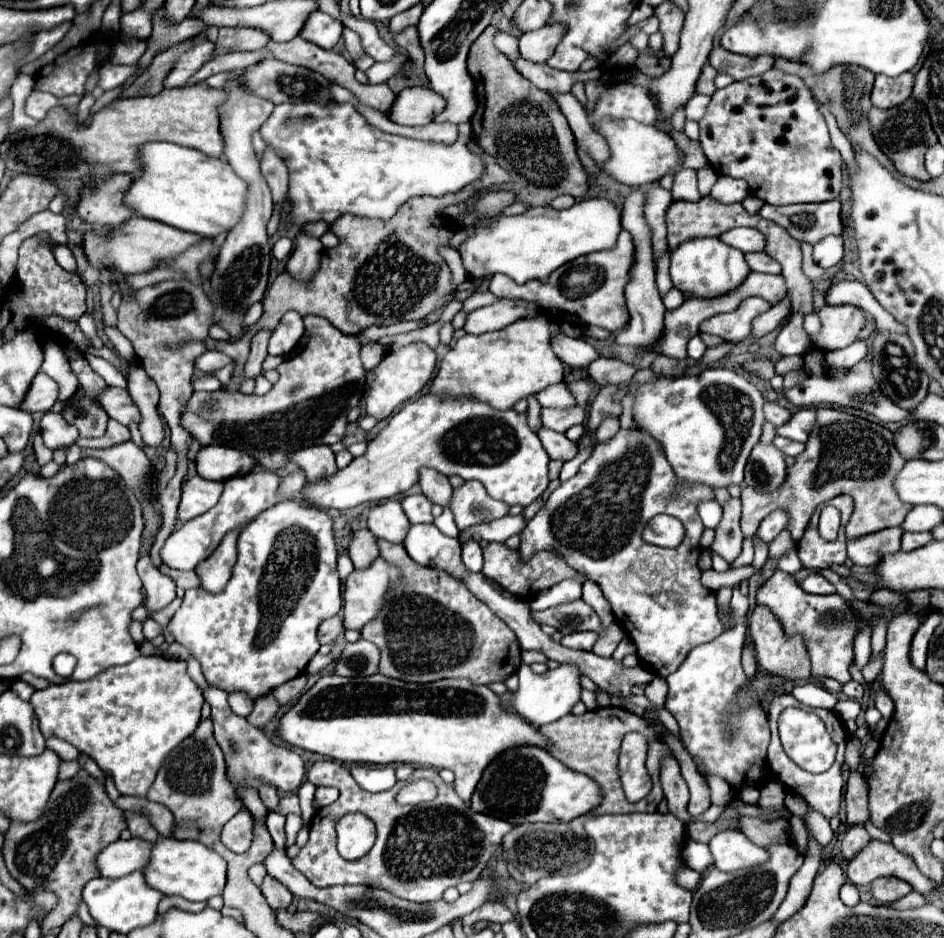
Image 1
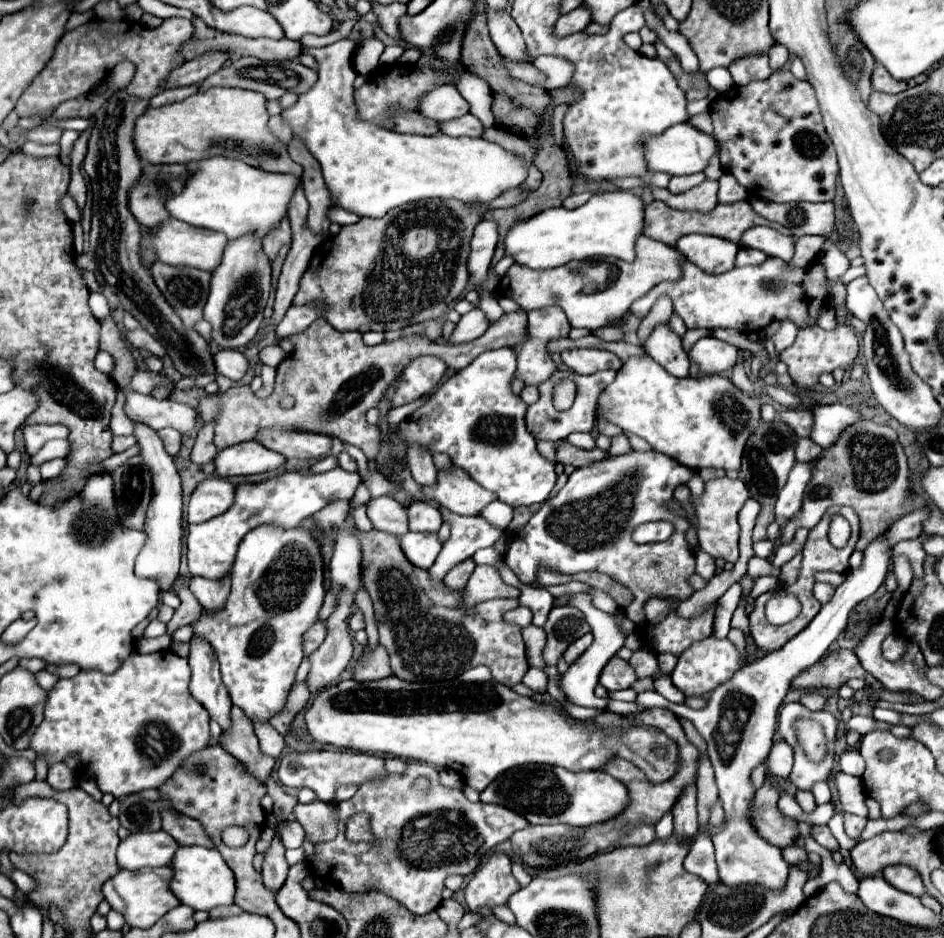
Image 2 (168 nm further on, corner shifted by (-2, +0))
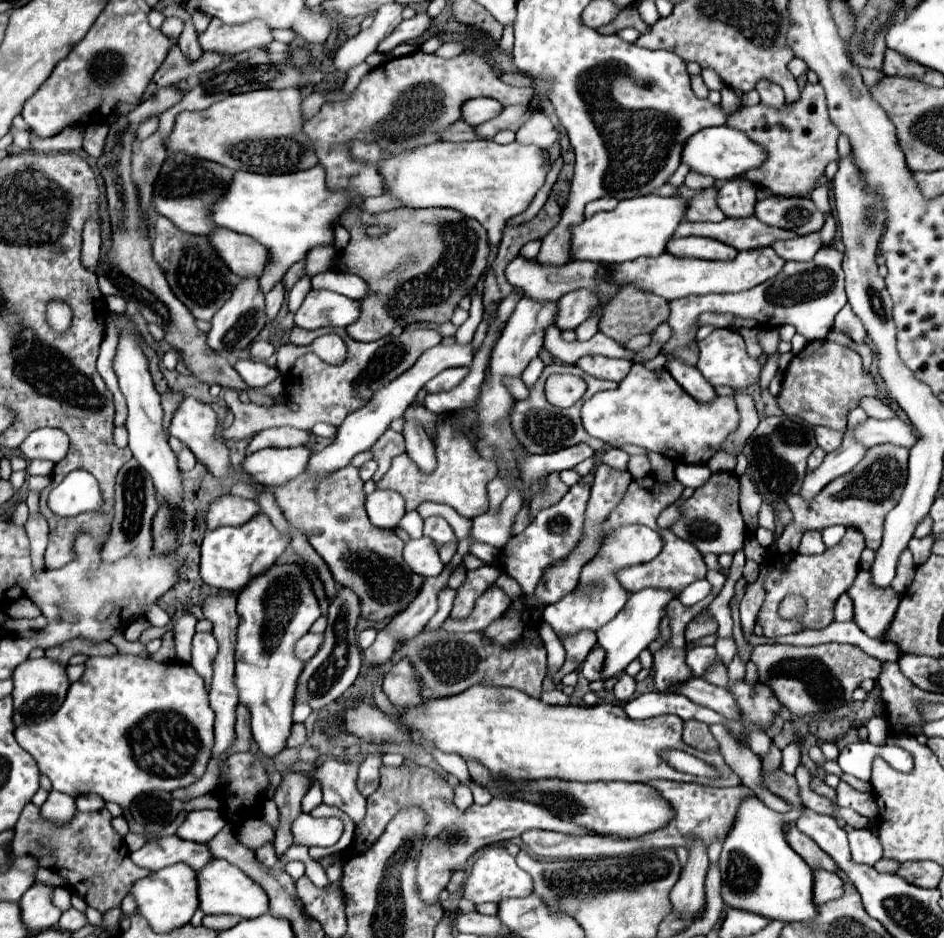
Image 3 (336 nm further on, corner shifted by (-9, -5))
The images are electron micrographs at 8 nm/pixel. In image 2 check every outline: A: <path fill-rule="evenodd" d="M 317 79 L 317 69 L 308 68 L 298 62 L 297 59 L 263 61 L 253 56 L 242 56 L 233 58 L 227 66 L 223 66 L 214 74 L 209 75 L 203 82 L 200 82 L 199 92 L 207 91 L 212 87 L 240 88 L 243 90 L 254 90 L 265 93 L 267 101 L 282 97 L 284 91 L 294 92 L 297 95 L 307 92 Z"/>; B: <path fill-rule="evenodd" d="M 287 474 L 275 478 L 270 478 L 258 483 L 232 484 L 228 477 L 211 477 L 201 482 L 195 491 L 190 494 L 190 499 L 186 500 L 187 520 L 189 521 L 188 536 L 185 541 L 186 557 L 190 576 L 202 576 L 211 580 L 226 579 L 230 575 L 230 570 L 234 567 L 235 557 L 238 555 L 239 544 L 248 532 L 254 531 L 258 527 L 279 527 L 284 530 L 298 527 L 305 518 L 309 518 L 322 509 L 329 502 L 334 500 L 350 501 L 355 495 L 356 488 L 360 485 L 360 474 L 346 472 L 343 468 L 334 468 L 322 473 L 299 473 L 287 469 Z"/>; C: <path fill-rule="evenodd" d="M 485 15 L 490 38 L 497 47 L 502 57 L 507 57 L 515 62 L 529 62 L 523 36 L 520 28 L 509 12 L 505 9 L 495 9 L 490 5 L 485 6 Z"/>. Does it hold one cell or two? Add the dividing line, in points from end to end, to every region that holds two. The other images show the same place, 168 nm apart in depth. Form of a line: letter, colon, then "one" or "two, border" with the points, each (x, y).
A: one
B: two, border (236, 486), (234, 501), (224, 512), (189, 525)
C: one

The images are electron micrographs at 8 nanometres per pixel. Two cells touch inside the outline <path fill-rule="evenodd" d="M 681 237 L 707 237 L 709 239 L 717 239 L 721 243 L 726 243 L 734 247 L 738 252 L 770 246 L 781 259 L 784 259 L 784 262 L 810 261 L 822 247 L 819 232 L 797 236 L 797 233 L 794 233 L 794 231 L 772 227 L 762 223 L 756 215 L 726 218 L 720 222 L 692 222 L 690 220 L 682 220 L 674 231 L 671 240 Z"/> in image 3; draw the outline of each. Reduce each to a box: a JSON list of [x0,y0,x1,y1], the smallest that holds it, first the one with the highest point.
[[671,215,797,251],[770,232,821,261]]

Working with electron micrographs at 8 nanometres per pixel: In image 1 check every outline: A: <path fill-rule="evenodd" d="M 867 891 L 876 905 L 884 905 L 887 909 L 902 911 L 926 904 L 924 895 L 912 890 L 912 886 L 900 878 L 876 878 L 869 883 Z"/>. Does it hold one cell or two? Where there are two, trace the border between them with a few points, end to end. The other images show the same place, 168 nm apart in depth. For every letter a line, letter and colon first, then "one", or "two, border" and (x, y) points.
A: two, border (912, 891), (898, 898), (884, 905)

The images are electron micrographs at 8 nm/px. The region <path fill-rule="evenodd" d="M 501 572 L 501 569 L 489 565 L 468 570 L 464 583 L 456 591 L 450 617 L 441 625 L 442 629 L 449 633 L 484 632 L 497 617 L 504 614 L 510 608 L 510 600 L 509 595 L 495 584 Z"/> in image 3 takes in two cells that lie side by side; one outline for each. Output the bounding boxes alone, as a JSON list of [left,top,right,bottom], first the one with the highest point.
[[450,565,501,619],[441,584,509,633]]

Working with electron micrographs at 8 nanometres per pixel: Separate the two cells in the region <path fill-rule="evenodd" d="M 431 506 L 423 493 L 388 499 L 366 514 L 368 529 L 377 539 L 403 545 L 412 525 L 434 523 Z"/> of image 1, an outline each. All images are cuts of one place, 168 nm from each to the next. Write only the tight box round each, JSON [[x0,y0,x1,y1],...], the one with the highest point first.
[[399,493,434,525],[366,498,411,544]]

